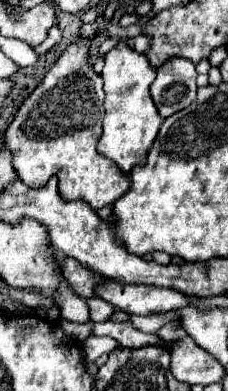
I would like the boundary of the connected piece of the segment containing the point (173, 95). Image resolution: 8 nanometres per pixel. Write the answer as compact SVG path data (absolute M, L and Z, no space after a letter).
M168 59L162 63L150 93L158 113L166 119L196 99L196 67L188 59Z

